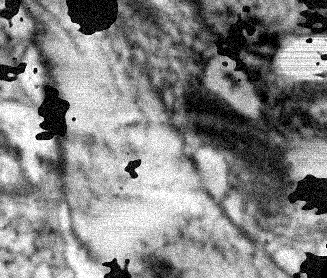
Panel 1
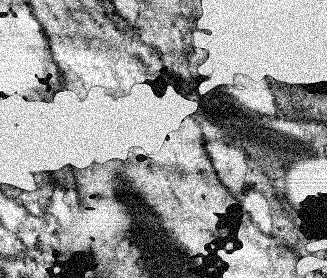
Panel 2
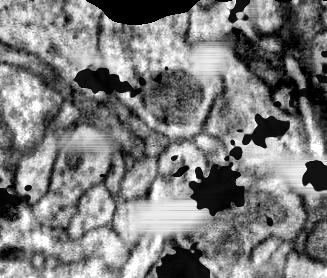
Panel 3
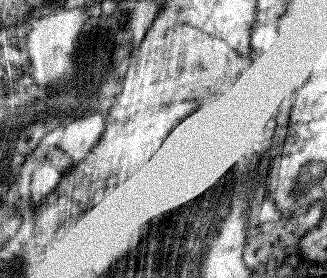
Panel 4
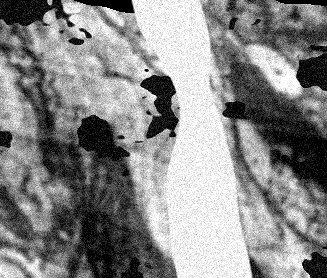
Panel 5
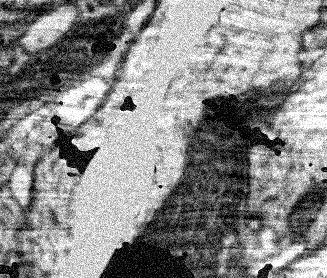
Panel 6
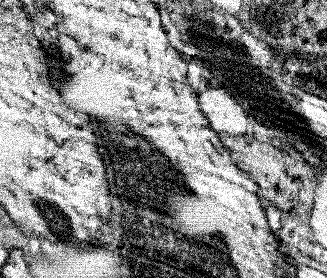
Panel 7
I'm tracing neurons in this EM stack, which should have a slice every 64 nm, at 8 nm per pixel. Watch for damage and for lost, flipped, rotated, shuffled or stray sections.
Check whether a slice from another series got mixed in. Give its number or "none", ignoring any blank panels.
3

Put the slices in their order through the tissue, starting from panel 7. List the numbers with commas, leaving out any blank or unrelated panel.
7, 6, 5, 4, 2, 1

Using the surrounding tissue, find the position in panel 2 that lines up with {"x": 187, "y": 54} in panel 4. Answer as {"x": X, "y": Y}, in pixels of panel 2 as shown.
{"x": 120, "y": 82}

